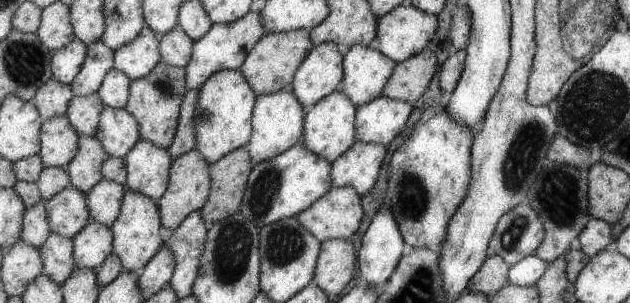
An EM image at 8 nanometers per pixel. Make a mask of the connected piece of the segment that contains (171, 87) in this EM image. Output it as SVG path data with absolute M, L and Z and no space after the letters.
M160 62L152 73L132 80L131 96L125 107L139 121L141 137L163 148L169 148L179 127L183 97L187 93L187 69Z

